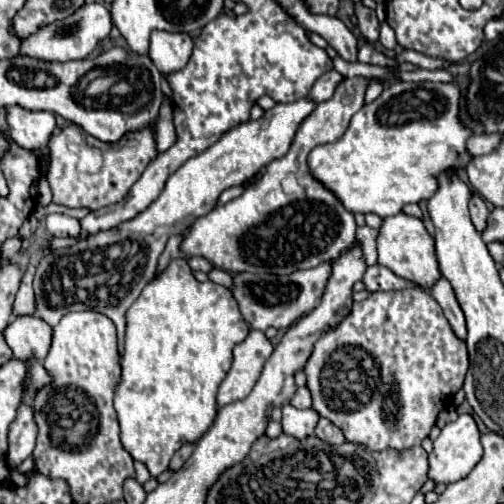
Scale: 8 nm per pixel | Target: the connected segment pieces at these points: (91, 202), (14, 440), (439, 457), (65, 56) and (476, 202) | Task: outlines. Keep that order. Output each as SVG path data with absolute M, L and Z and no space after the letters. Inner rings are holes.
M68 124L56 136L48 140L50 166L46 170L46 180L52 188L52 202L66 208L88 208L98 210L124 200L132 184L142 176L144 168L158 156L156 138L152 128L142 128L136 132L126 132L120 142L108 144L94 136L88 136L80 126Z
M26 402L20 404L14 422L8 428L8 454L6 464L10 468L18 468L24 458L32 456L34 444L36 444L38 426L34 422L34 408Z
M460 414L458 420L446 424L440 436L434 440L434 450L430 454L430 472L428 476L434 482L450 484L464 478L482 458L482 444L480 444L480 430L470 414Z
M98 2L84 4L72 16L68 16L68 18L64 18L60 22L42 26L36 34L24 38L20 42L18 56L30 56L30 58L36 58L36 60L42 60L42 62L82 60L96 48L98 42L102 42L110 34L110 28L112 28L110 12L102 4L98 4ZM66 30L68 30L68 34L66 34Z
M472 194L472 198L470 198L470 216L472 216L472 224L476 226L478 232L482 232L482 226L486 226L488 214L490 212L488 212L484 200L478 194Z

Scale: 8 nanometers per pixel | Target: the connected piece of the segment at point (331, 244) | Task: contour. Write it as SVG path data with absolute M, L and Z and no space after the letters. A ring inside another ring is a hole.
M364 76L344 78L336 86L334 96L326 102L320 102L312 110L312 114L302 120L288 152L282 158L276 158L274 162L270 162L266 166L266 172L262 174L262 178L254 186L246 188L242 196L226 202L224 206L216 206L210 214L198 218L190 226L190 230L186 232L186 236L182 238L182 244L180 244L184 258L188 260L192 256L202 256L202 258L210 260L216 268L222 268L222 270L234 272L234 274L238 274L238 272L252 272L252 274L272 272L276 276L292 274L296 270L314 268L320 262L328 262L328 260L338 258L338 254L354 242L356 222L354 222L354 216L338 202L338 198L334 198L334 194L330 194L330 190L326 190L318 180L310 178L310 172L306 170L306 158L314 146L336 142L346 132L350 118L364 106L364 92L370 82L372 82L372 78L364 78ZM286 178L296 178L296 184L300 188L296 192L284 192L282 184Z

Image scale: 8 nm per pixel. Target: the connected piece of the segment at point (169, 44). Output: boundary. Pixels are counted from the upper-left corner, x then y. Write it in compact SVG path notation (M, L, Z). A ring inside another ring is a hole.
M154 30L150 36L150 52L148 56L158 66L162 74L170 74L174 70L182 70L192 54L192 38L186 32L164 32Z

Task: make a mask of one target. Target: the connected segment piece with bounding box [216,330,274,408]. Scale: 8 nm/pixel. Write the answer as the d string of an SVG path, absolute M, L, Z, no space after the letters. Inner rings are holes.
M250 330L244 342L234 346L234 360L232 368L228 370L226 378L222 380L216 396L218 408L242 400L250 394L256 380L260 378L260 372L264 368L264 362L270 358L274 346L260 330Z

